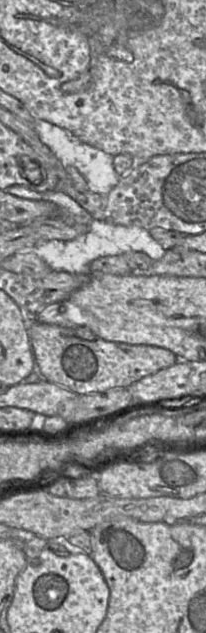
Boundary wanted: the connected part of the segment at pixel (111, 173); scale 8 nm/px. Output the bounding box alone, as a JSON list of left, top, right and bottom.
[33,119,121,196]

